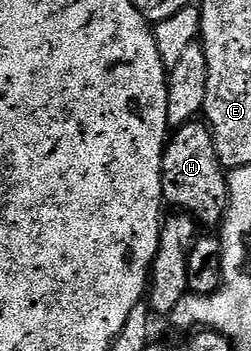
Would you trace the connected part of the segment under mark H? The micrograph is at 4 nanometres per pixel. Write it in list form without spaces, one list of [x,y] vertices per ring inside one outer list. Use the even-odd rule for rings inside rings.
[[[203,121],[185,122],[171,135],[164,148],[164,171],[162,172],[163,201],[168,202],[177,211],[190,214],[201,227],[216,228],[223,223],[224,214],[228,211],[228,174],[220,165],[220,157],[216,151],[216,141],[211,129]]]

